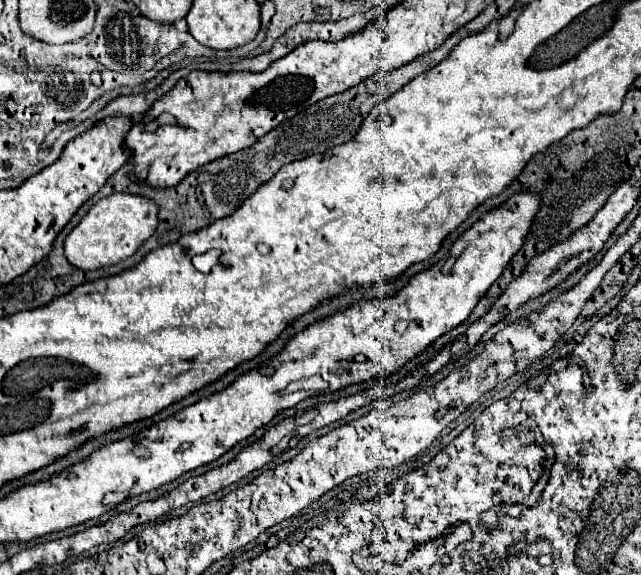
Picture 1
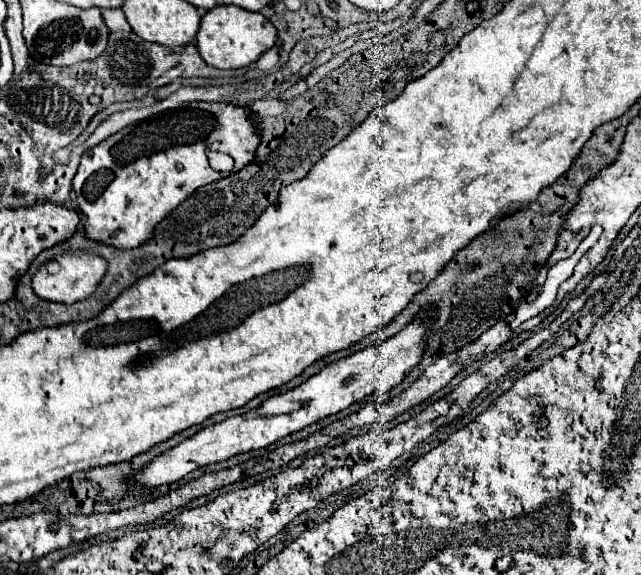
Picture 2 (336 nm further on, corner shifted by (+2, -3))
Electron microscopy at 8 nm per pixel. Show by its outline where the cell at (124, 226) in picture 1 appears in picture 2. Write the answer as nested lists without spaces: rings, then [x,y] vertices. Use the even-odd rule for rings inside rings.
[[[65,251],[57,257],[61,263],[61,271],[57,275],[47,273],[47,265],[41,265],[41,269],[33,277],[33,291],[39,297],[45,297],[47,301],[63,301],[63,303],[75,303],[79,299],[85,299],[95,293],[97,285],[101,283],[103,275],[107,273],[107,261],[91,251]]]

